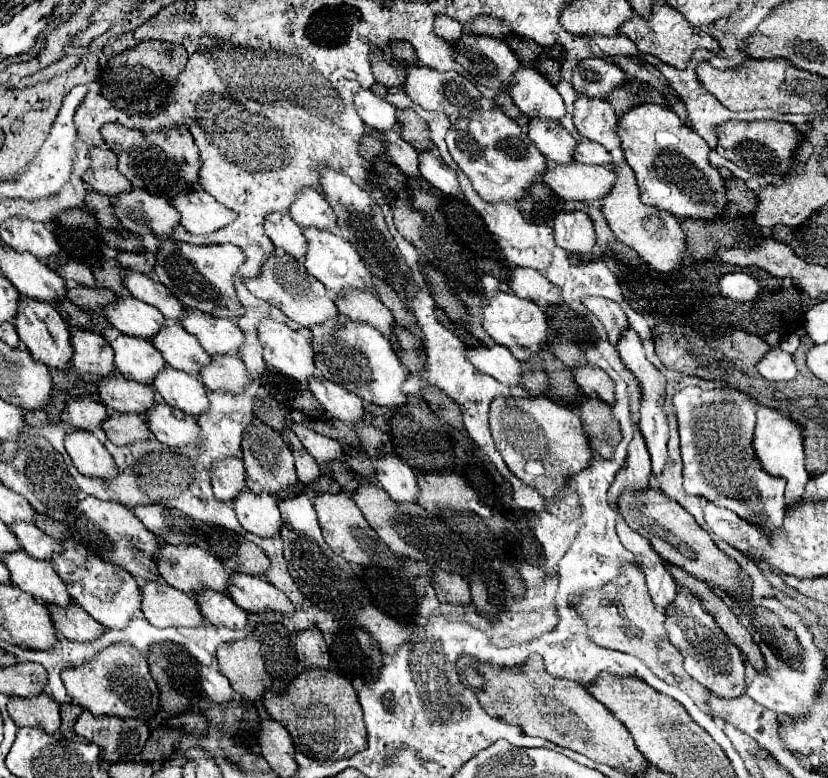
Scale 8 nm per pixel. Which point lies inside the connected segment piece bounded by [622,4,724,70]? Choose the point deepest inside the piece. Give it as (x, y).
(667, 35)

